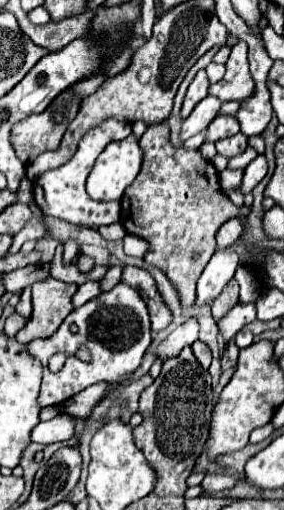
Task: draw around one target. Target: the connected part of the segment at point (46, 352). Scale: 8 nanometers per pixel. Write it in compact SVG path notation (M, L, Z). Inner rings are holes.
M117 283L111 291L103 291L95 299L87 301L83 307L71 311L53 335L43 339L33 339L31 343L27 343L27 353L31 357L37 357L43 367L43 381L37 403L41 407L57 405L89 385L101 381L107 383L123 381L141 365L141 359L149 345L151 345L151 325L149 325L149 313L145 301L139 297L139 293L133 287L125 283ZM71 323L77 325L77 331L69 329ZM79 347L89 349L91 361L85 363L77 359L75 353ZM55 353L67 355L65 365L59 371L49 369L49 357Z

